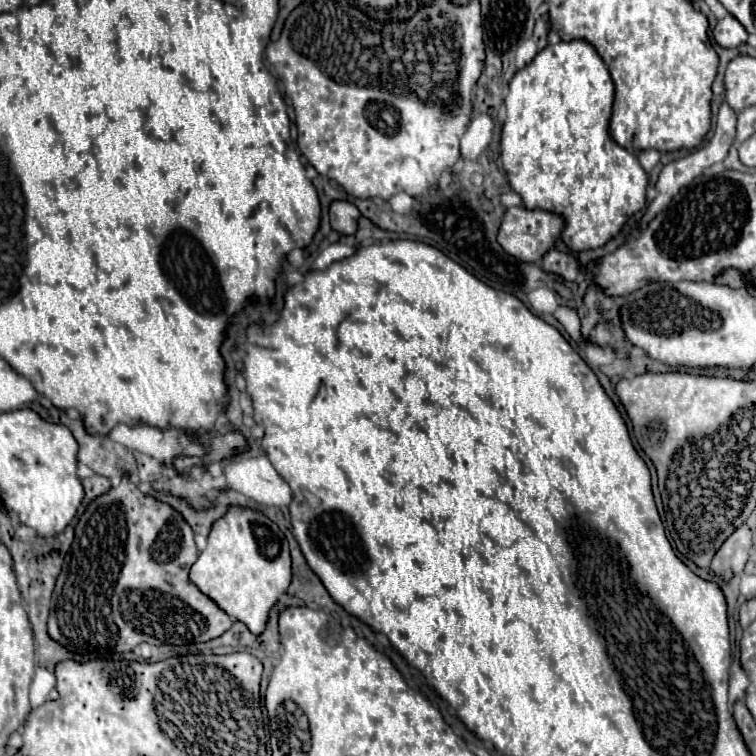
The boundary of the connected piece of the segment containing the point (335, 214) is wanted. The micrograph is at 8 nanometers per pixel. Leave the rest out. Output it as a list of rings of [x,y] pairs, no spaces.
[[[333,201],[329,207],[331,227],[343,235],[351,235],[357,231],[359,215],[361,215],[359,209],[349,201]]]

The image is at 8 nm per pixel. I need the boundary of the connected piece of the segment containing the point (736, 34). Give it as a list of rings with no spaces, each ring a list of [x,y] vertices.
[[[727,15],[713,29],[713,37],[721,47],[739,47],[739,43],[747,41],[749,33],[733,15]]]

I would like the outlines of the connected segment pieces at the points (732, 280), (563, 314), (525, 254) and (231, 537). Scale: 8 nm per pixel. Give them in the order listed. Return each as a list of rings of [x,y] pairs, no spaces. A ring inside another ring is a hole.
[[[727,269],[727,271],[723,271],[721,275],[715,277],[715,283],[719,283],[719,285],[727,285],[727,287],[733,287],[733,289],[745,287],[743,273],[737,271],[737,269]]]
[[[559,305],[555,309],[555,319],[565,327],[565,331],[571,335],[571,339],[579,345],[583,345],[583,341],[579,341],[579,317],[577,317],[577,311],[571,309],[571,307],[563,307]]]
[[[523,205],[509,207],[505,217],[503,217],[503,225],[499,229],[499,243],[513,257],[519,257],[521,261],[535,263],[535,261],[543,259],[543,255],[549,249],[555,247],[555,241],[559,239],[563,227],[565,227],[565,221],[557,213],[549,213],[549,211],[543,211],[543,209],[525,209]]]
[[[229,507],[227,513],[211,525],[207,547],[199,553],[189,571],[189,579],[211,597],[227,615],[243,621],[251,633],[259,635],[267,625],[269,609],[291,583],[289,545],[277,523],[257,509]],[[269,549],[275,553],[269,555]]]

